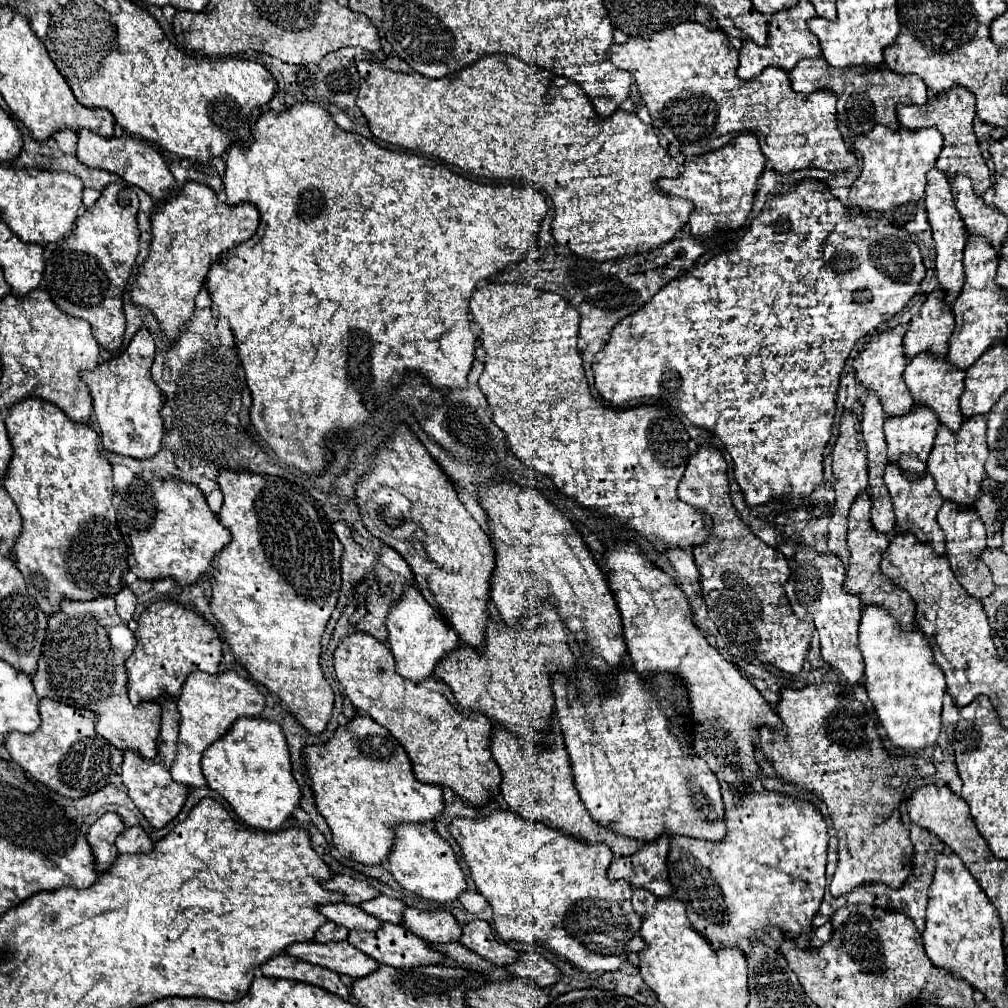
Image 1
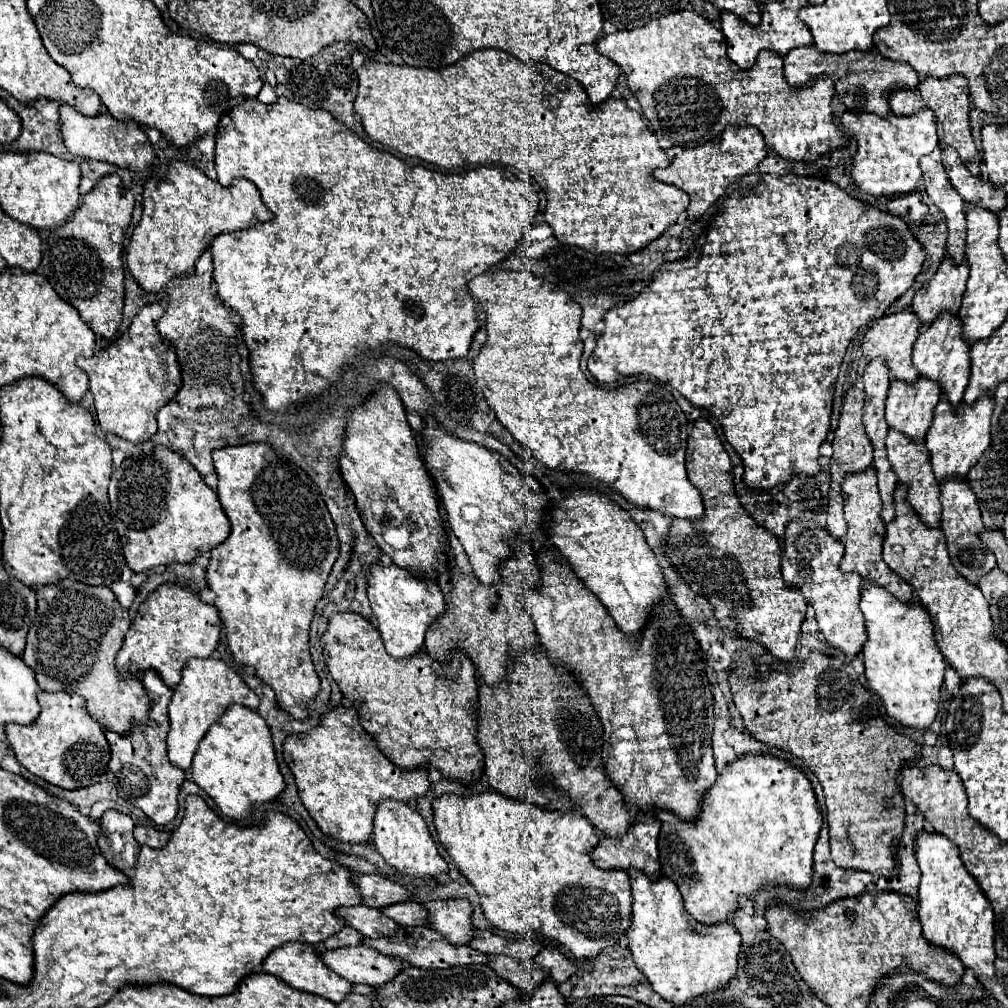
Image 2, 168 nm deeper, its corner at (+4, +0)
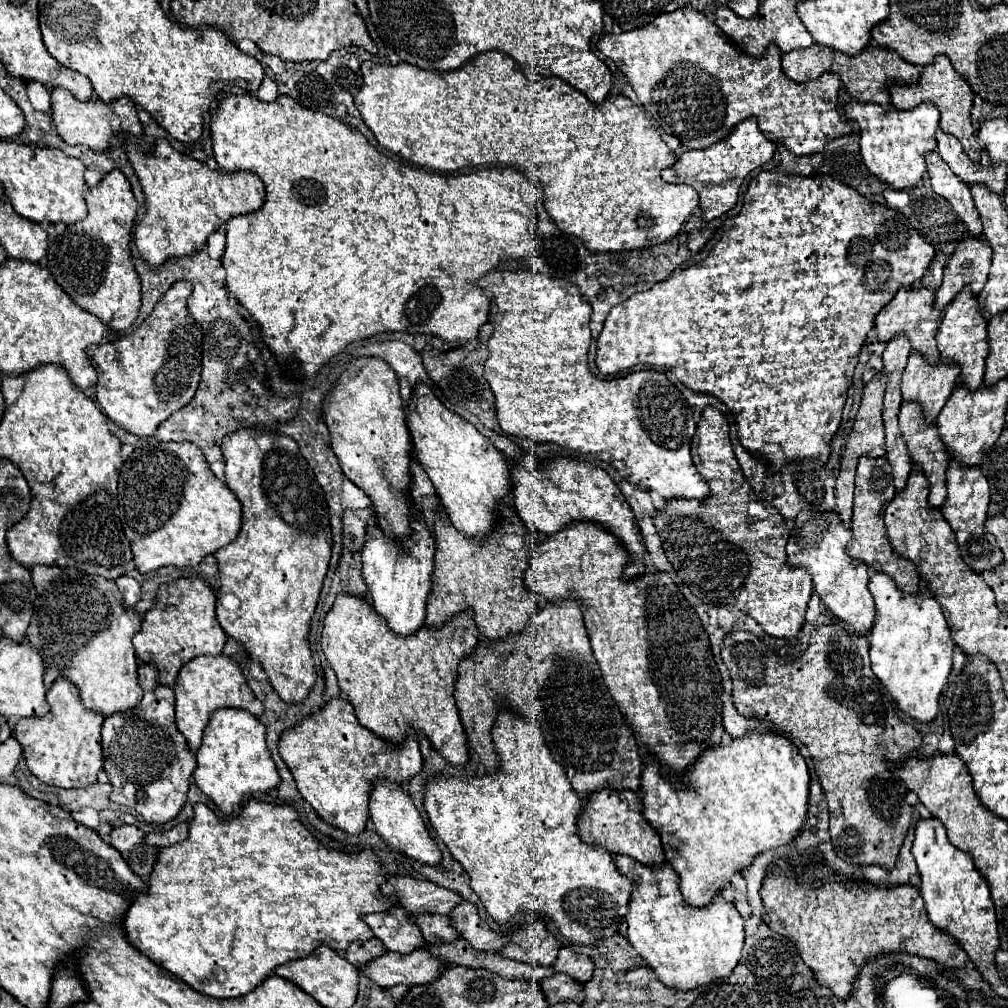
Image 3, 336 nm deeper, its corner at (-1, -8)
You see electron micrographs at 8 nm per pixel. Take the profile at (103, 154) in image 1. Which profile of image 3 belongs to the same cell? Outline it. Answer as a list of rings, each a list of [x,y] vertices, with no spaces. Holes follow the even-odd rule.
[[[52,88],[50,100],[52,100],[52,122],[56,126],[56,132],[64,138],[64,142],[68,142],[72,146],[86,144],[92,150],[100,152],[102,148],[110,146],[112,138],[122,130],[128,134],[140,134],[142,132],[142,124],[136,116],[136,106],[126,96],[112,100],[110,104],[106,104],[98,98],[82,102],[82,100],[74,98],[74,94],[68,92],[66,88]]]

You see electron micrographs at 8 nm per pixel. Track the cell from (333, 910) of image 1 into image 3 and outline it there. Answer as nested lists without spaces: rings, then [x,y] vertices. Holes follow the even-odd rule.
[[[390,908],[390,912],[368,914],[364,916],[366,924],[372,928],[374,936],[384,942],[384,946],[392,952],[410,954],[416,948],[426,944],[420,928],[412,920],[414,916],[404,908]]]

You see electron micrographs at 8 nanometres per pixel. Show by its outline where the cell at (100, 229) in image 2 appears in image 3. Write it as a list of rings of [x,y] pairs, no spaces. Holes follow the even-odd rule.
[[[122,170],[108,172],[96,186],[86,190],[86,204],[88,204],[88,216],[76,224],[68,224],[62,236],[56,236],[54,244],[48,248],[48,268],[56,282],[62,286],[62,290],[84,310],[98,316],[104,324],[108,324],[112,330],[126,330],[132,326],[132,322],[138,316],[142,292],[140,292],[140,278],[134,270],[132,262],[132,226],[136,218],[136,198],[132,194],[130,182],[122,174]]]

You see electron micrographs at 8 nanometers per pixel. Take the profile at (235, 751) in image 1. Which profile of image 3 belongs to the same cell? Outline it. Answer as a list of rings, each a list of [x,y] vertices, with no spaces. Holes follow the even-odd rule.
[[[214,710],[204,728],[202,744],[196,750],[196,760],[198,766],[192,774],[196,786],[212,798],[226,816],[230,816],[244,798],[250,798],[256,792],[268,792],[280,782],[272,756],[264,744],[264,724],[260,724],[258,718],[246,710]]]

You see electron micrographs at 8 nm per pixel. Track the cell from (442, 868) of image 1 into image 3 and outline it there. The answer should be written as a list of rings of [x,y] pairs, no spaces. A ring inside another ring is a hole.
[[[384,778],[376,780],[372,794],[370,794],[370,820],[374,822],[376,832],[398,852],[422,862],[422,864],[430,864],[430,866],[438,866],[442,860],[442,854],[436,846],[436,842],[432,840],[418,808],[412,804],[408,792],[396,784],[396,782],[388,782]]]

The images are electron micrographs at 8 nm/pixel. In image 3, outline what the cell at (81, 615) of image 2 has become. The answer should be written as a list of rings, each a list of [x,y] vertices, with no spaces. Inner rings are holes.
[[[36,564],[32,574],[36,600],[28,640],[44,660],[46,688],[62,674],[80,688],[80,698],[90,710],[110,716],[134,708],[142,696],[142,688],[138,686],[132,636],[140,630],[142,618],[134,608],[124,604],[116,582],[44,564]]]

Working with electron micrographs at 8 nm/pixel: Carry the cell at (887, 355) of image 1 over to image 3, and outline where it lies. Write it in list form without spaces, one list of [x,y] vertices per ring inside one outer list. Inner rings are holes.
[[[912,286],[912,288],[900,288],[900,292],[894,296],[892,302],[888,302],[876,316],[874,326],[878,332],[878,338],[882,342],[890,340],[896,334],[908,334],[910,344],[914,350],[922,352],[930,362],[936,362],[940,358],[938,344],[936,344],[936,332],[940,326],[940,320],[944,318],[940,310],[934,308],[936,292],[934,288],[924,288],[924,286]]]

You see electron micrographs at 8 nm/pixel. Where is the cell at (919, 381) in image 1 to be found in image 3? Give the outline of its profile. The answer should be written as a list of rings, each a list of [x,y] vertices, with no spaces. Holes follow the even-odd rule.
[[[966,286],[960,296],[956,296],[956,300],[952,300],[952,304],[948,304],[946,312],[944,312],[944,320],[940,324],[936,342],[938,342],[938,350],[942,358],[950,358],[954,362],[960,364],[962,370],[962,380],[964,386],[970,390],[976,390],[982,386],[984,382],[984,368],[986,368],[986,356],[988,356],[988,320],[984,318],[980,304],[976,300],[976,296],[972,294],[972,290]]]

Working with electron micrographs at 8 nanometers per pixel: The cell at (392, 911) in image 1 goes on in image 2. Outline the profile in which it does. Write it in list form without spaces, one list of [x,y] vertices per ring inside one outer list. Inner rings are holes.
[[[417,902],[391,904],[381,908],[381,912],[401,926],[425,926],[425,920],[427,920],[427,910]]]

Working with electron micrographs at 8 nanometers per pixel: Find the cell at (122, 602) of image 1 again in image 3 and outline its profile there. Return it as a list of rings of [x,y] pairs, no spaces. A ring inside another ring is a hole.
[[[124,574],[124,576],[120,576],[116,580],[116,584],[118,584],[118,588],[120,588],[122,596],[124,596],[124,602],[128,606],[136,606],[136,602],[140,600],[140,582]]]

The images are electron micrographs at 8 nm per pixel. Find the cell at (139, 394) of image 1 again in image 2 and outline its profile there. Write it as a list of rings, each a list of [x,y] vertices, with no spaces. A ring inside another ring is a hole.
[[[153,302],[139,310],[121,338],[99,350],[91,358],[79,358],[77,366],[89,376],[89,386],[95,396],[97,422],[103,432],[111,432],[131,444],[147,442],[157,432],[157,412],[179,390],[181,372],[171,346],[161,342],[155,328],[167,304]]]

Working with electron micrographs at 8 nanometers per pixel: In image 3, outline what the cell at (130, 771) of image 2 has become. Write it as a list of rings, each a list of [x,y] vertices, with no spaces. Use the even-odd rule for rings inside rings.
[[[138,664],[138,684],[144,690],[144,698],[138,706],[130,712],[118,712],[104,718],[102,770],[108,774],[112,784],[112,802],[134,808],[146,822],[164,824],[176,818],[186,802],[196,758],[184,736],[176,730],[174,690],[158,684],[154,664]]]

